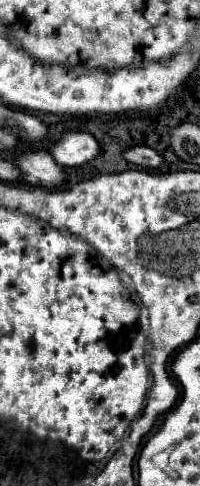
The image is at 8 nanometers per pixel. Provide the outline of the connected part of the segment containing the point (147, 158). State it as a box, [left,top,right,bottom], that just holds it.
[123,146,163,170]

